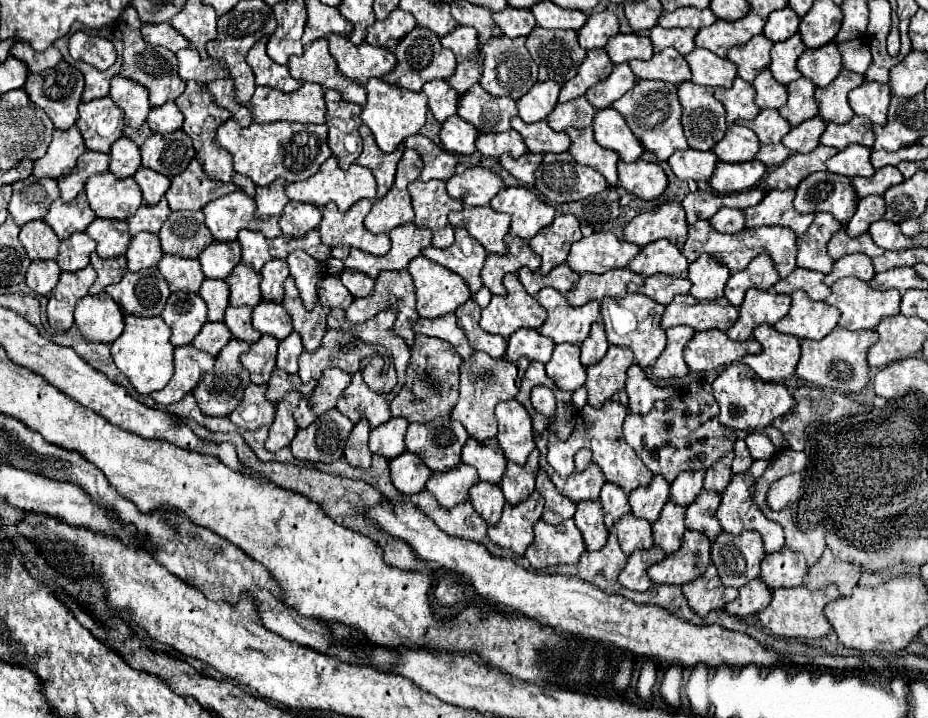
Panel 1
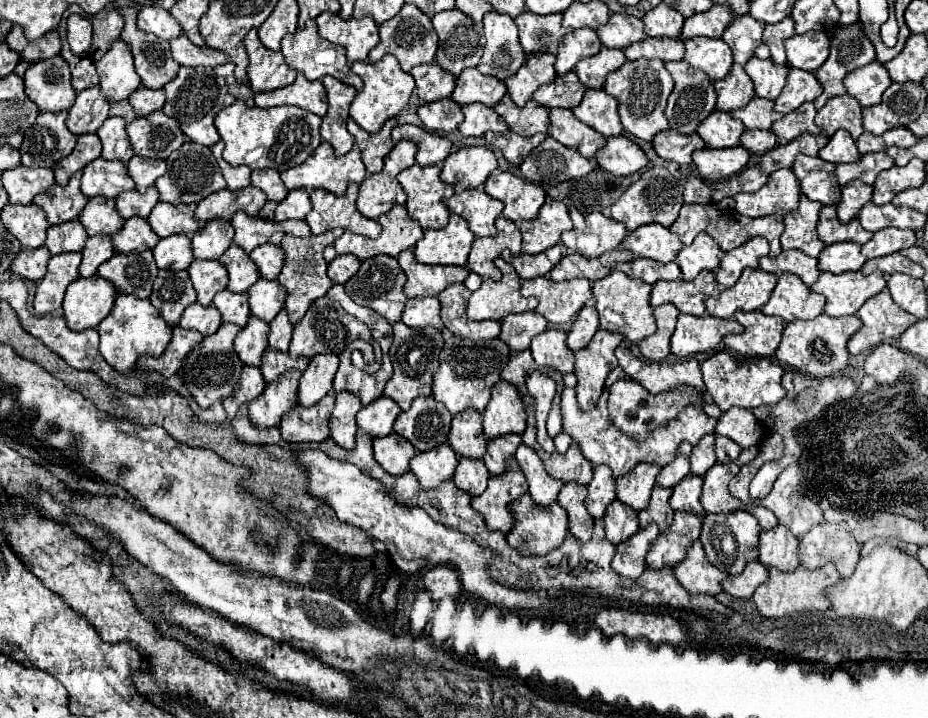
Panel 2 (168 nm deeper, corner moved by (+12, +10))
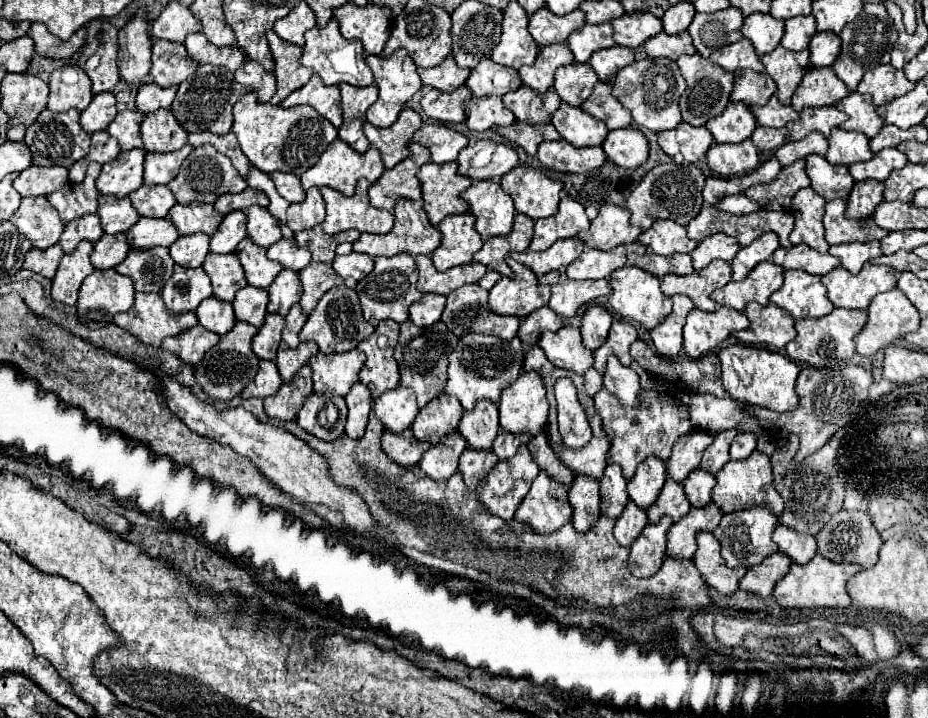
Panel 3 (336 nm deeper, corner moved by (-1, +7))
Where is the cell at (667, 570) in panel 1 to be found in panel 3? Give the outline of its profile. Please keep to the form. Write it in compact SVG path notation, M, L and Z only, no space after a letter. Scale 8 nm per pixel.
M714 503L702 509L690 509L678 523L670 527L666 555L692 559L696 553L696 535L700 531L714 531L720 519L722 519L722 511Z

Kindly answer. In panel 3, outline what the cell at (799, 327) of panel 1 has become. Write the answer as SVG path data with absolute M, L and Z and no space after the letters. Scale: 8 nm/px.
M784 271L784 285L782 289L778 289L778 293L774 293L770 297L770 303L786 309L790 313L790 307L792 305L792 317L794 319L814 319L814 317L824 317L832 311L832 301L828 299L826 295L826 287L820 283L820 277L816 275L810 275L810 273L804 273L804 271Z

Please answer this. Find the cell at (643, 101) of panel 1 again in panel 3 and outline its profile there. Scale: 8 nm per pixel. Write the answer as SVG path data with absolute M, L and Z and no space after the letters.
M642 59L634 61L632 65L620 69L614 79L614 97L622 101L622 105L632 113L632 119L638 127L646 127L654 133L660 133L664 129L674 129L680 119L680 107L678 101L686 89L684 77L680 75L680 69L670 59Z

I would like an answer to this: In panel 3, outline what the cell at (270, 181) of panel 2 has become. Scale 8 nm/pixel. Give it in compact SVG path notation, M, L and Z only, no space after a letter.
M276 171L276 173L272 173L270 177L272 177L278 193L280 193L288 203L300 203L302 197L306 197L306 193L304 193L304 189L302 189L302 185L300 185L300 179L298 179L296 175Z

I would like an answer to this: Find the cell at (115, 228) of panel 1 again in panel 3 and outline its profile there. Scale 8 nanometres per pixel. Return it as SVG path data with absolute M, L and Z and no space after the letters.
M100 195L98 199L98 217L102 221L102 229L108 235L126 233L138 219L138 211L132 207L130 199L118 199L112 195Z

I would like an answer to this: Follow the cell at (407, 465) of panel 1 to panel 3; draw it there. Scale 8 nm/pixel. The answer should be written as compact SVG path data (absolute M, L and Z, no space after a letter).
M384 431L382 435L382 449L384 453L396 461L400 467L414 467L420 463L422 455L428 451L430 445L426 445L424 441L418 441L412 431L404 431L404 433L390 433Z

